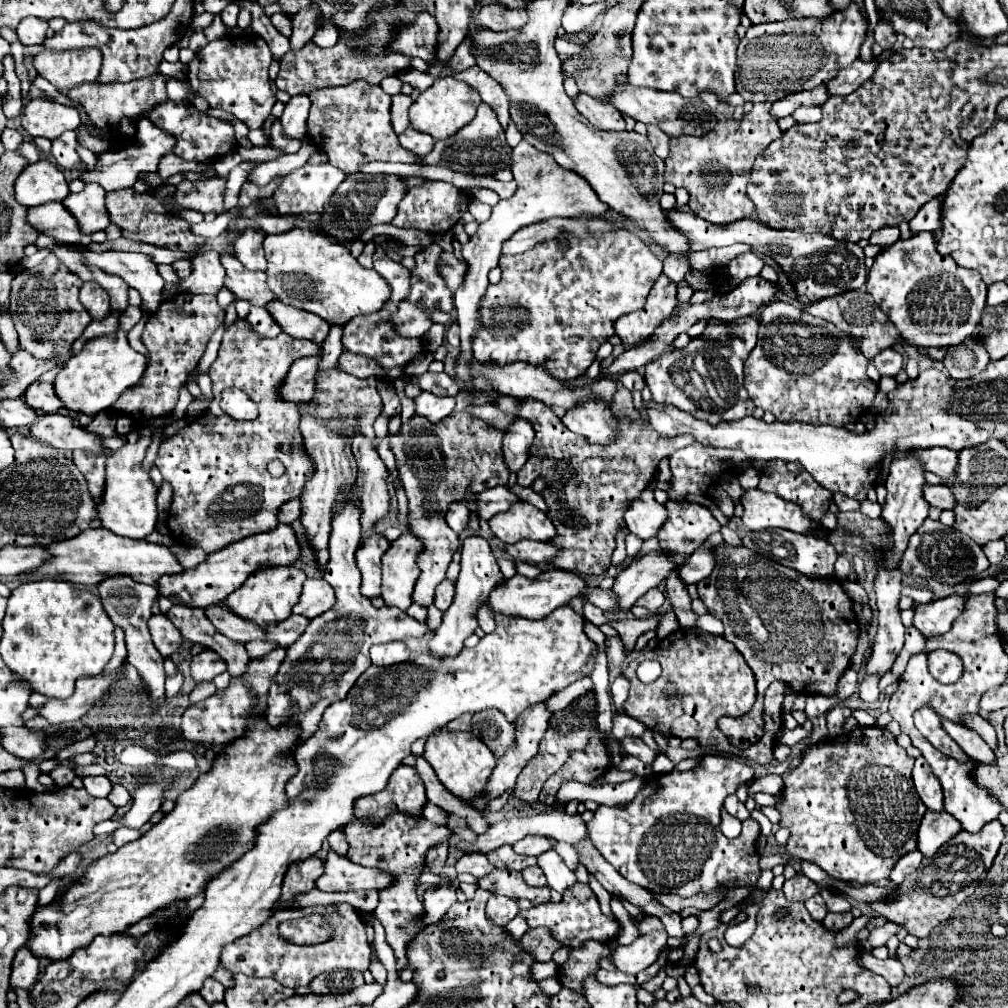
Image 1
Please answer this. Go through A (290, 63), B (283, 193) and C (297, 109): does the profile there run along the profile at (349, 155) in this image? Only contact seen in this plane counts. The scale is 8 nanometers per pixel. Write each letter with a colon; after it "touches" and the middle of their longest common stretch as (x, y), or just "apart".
A: touches (345, 84)
B: touches (338, 168)
C: touches (309, 111)

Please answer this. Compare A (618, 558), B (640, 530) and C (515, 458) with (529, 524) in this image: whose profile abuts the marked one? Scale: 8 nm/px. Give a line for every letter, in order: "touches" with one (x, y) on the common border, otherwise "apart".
A: apart
B: apart
C: apart

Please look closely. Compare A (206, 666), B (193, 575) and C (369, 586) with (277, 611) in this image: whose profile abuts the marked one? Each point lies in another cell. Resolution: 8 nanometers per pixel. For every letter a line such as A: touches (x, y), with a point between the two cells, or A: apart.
A: apart
B: touches (252, 574)
C: apart

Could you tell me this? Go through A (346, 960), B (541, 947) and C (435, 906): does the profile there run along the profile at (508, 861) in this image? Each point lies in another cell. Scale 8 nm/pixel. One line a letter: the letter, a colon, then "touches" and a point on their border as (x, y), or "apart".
A: apart
B: apart
C: apart

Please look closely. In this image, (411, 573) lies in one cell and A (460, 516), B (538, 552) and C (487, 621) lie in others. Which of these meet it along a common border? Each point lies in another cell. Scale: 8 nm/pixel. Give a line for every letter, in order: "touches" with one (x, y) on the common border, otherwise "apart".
A: apart
B: apart
C: apart

